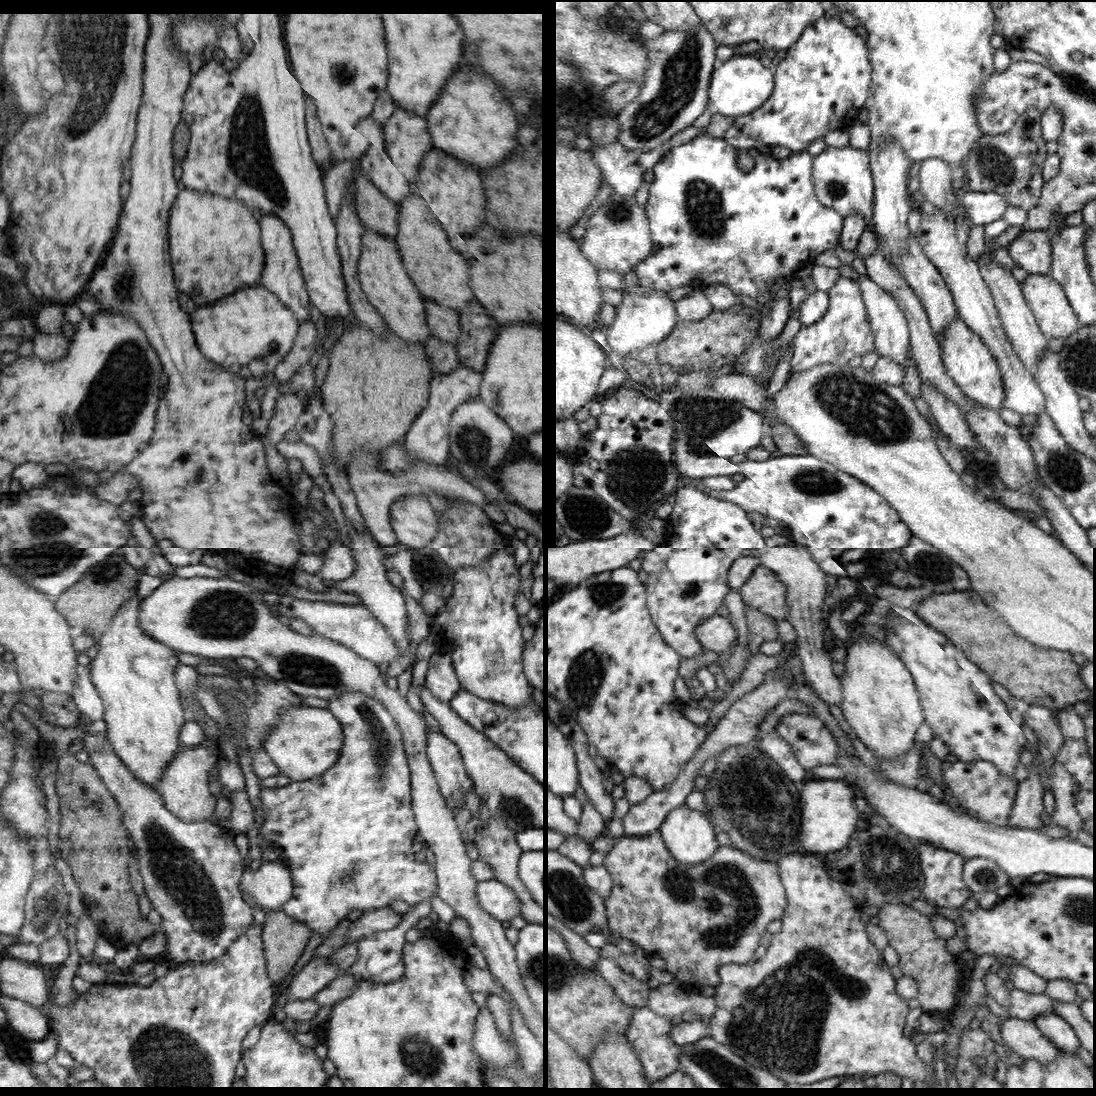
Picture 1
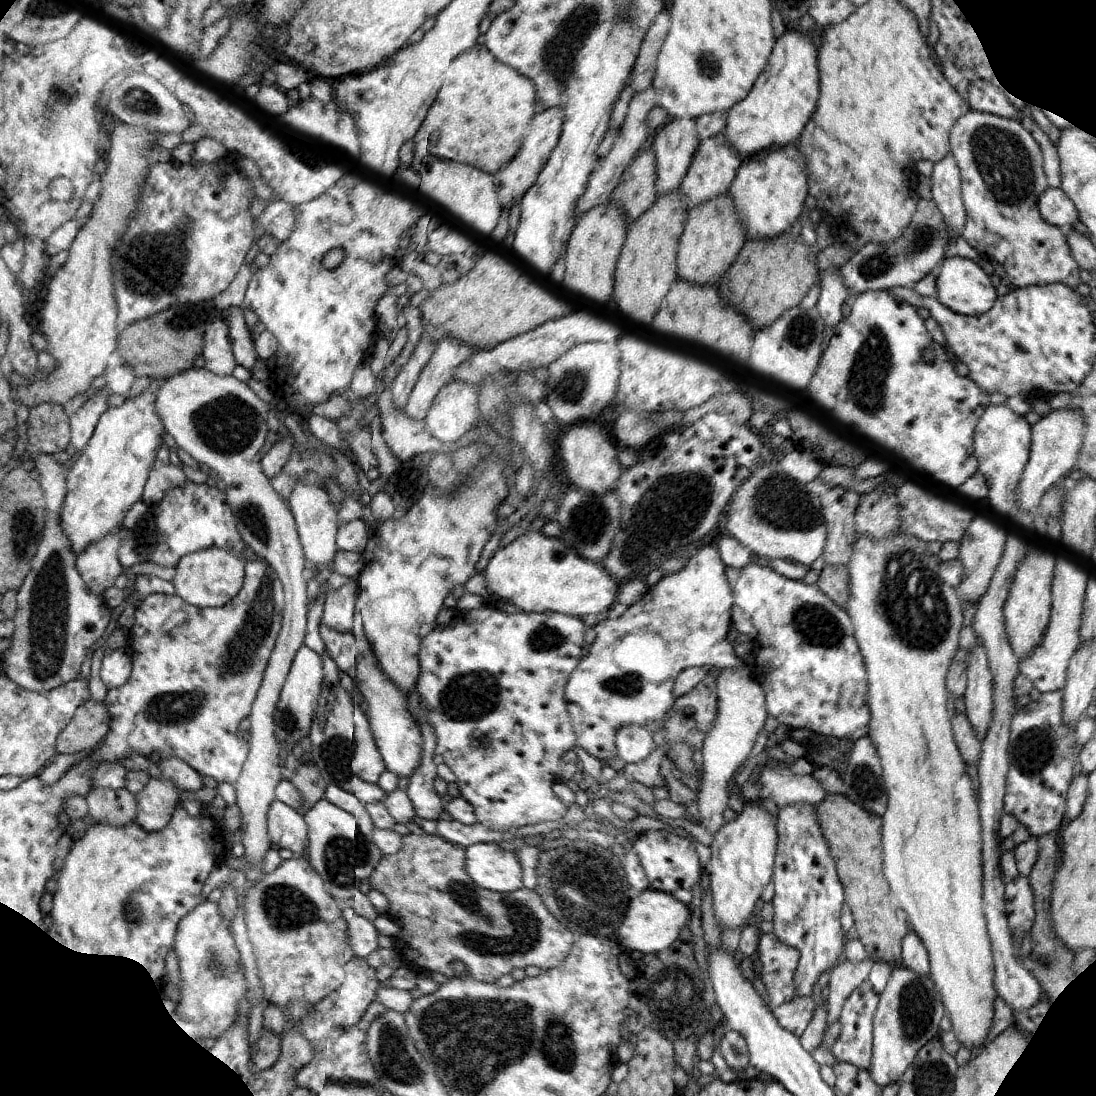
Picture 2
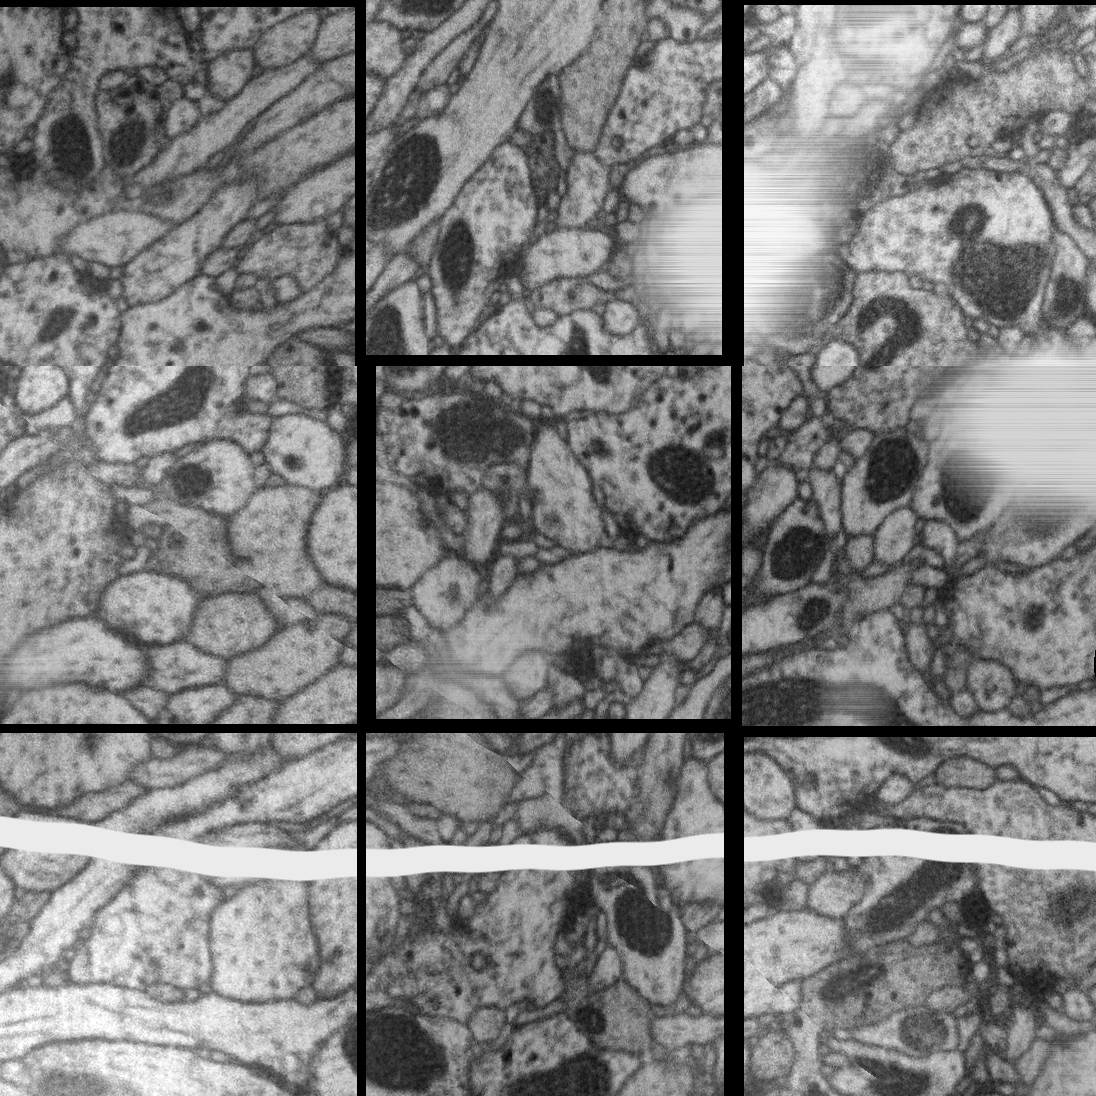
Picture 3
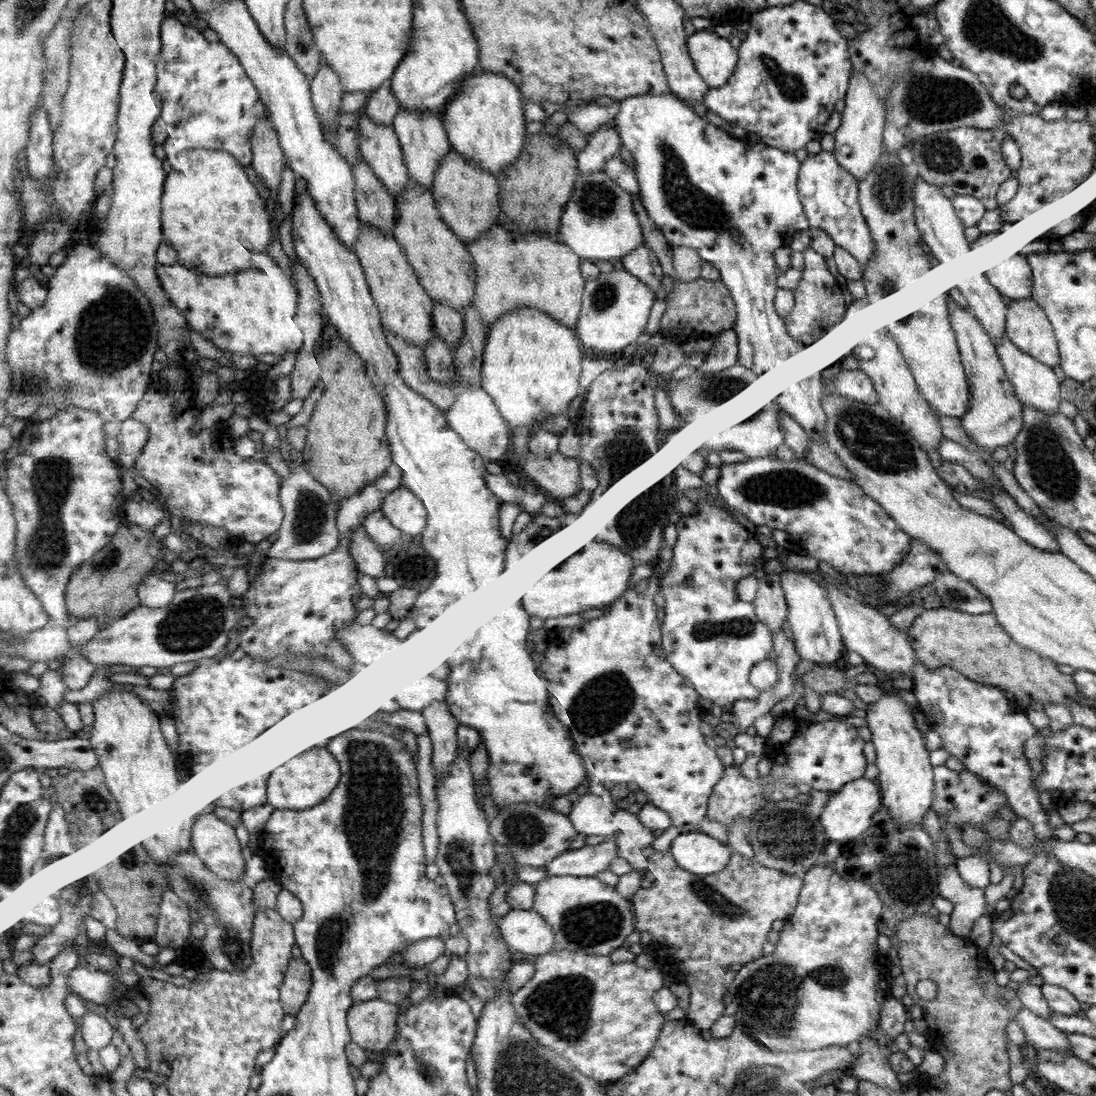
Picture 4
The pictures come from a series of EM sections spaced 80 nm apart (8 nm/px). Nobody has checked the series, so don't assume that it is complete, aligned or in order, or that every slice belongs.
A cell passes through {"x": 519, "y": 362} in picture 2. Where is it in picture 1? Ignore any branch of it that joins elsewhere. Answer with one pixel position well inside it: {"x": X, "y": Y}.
{"x": 430, "y": 441}

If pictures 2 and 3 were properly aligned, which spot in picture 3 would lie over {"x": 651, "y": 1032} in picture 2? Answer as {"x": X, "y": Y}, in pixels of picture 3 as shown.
{"x": 892, "y": 172}

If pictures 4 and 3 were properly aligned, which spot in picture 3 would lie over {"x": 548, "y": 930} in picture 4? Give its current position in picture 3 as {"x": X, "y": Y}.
{"x": 894, "y": 509}

